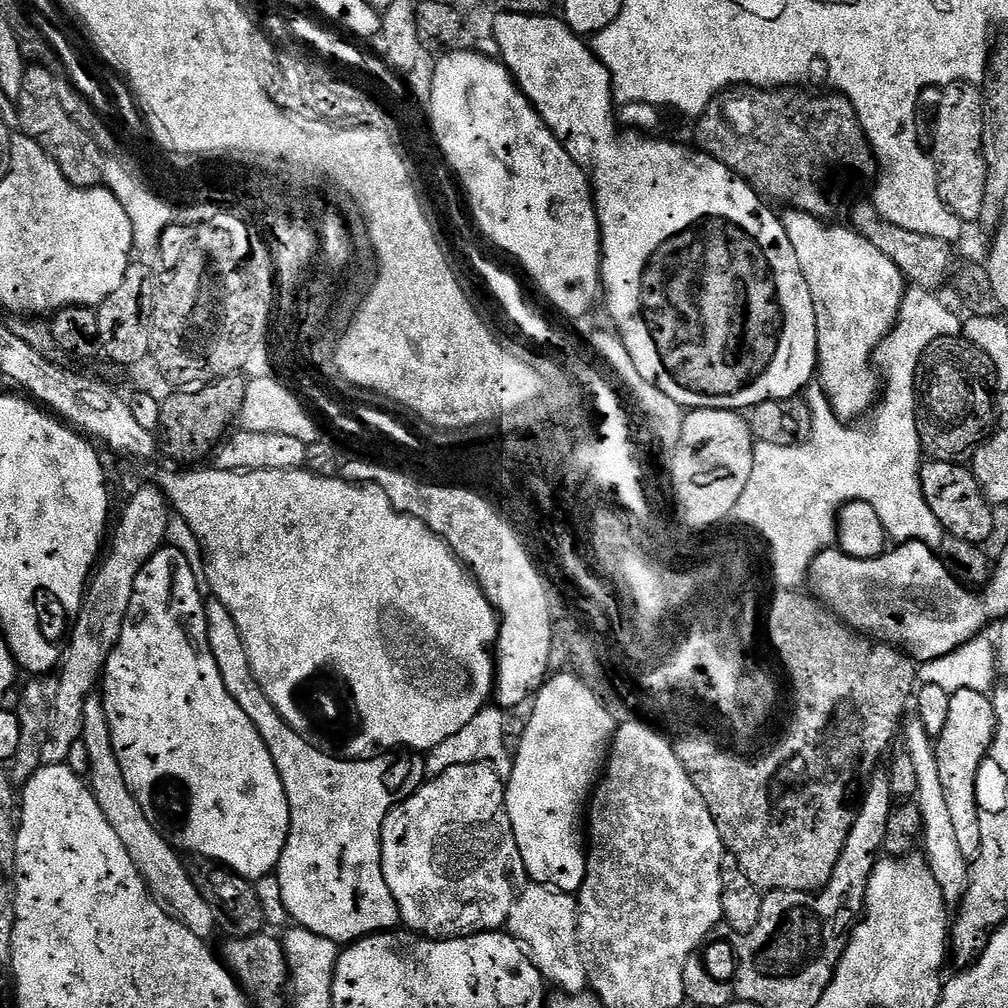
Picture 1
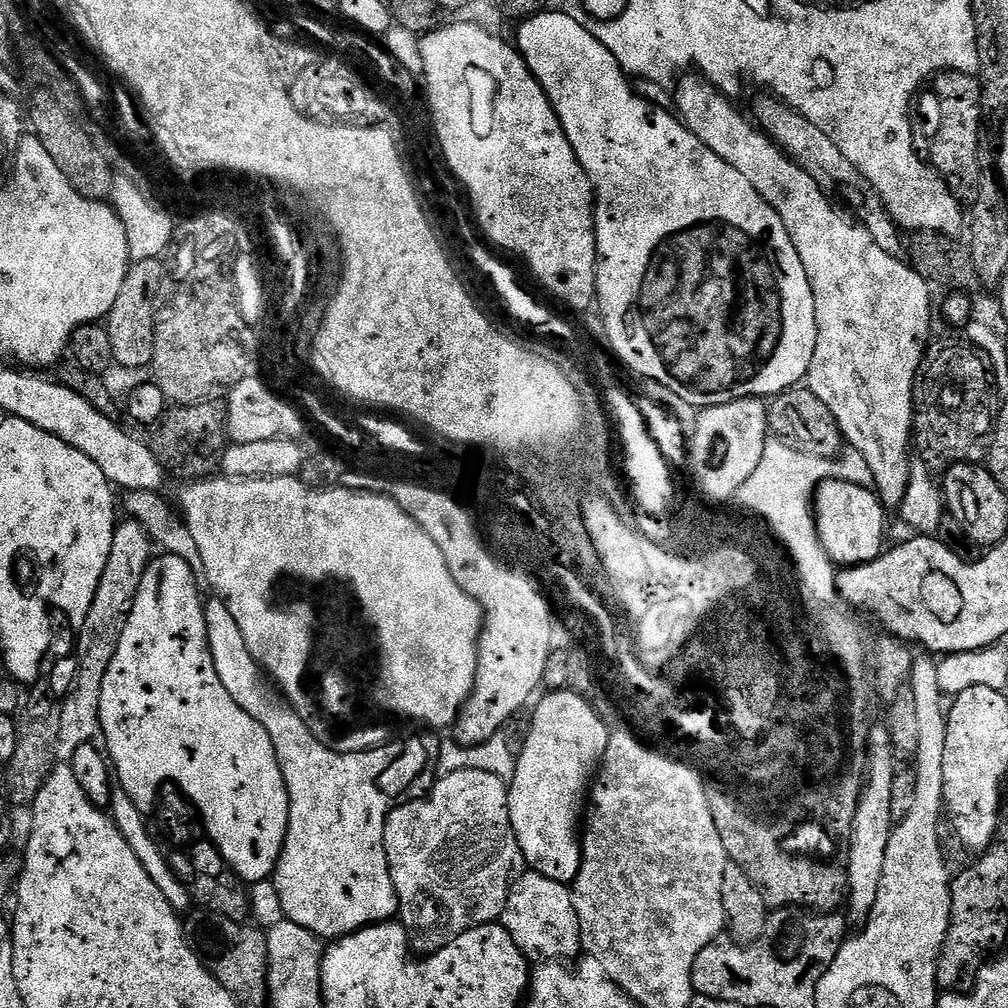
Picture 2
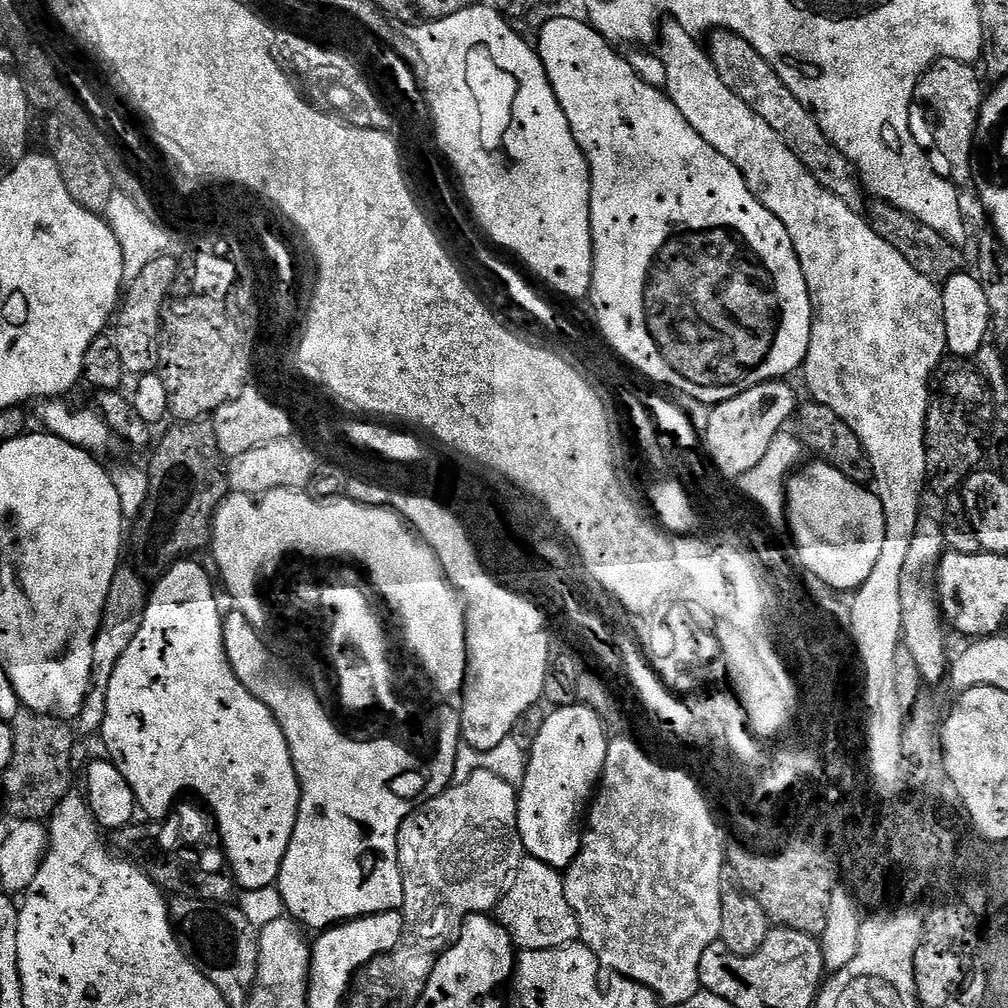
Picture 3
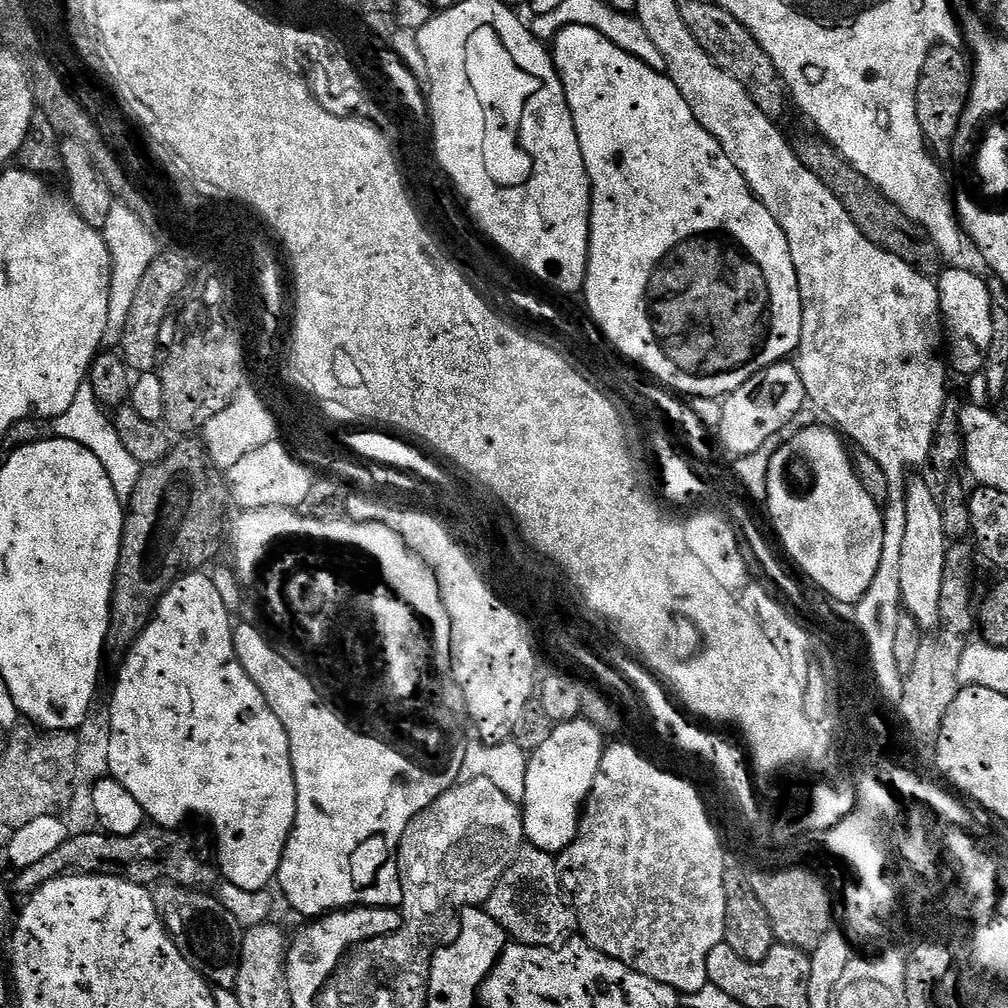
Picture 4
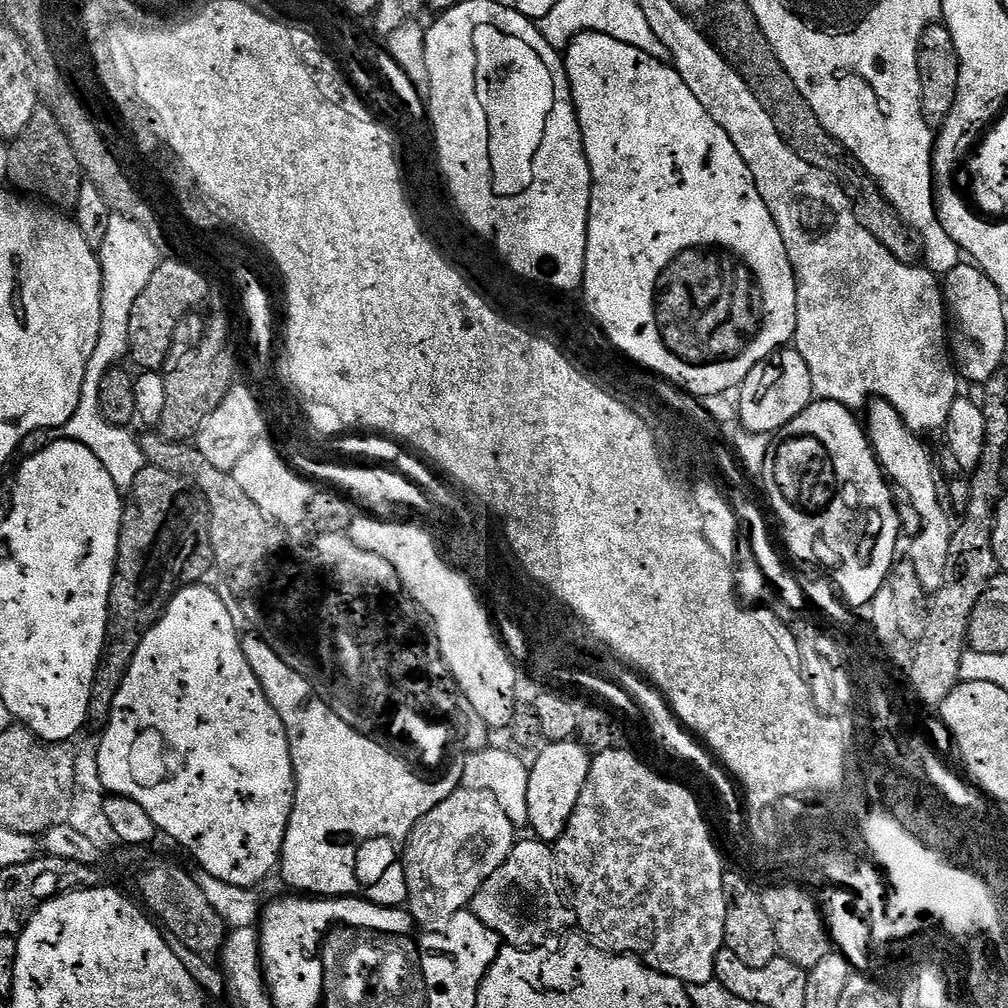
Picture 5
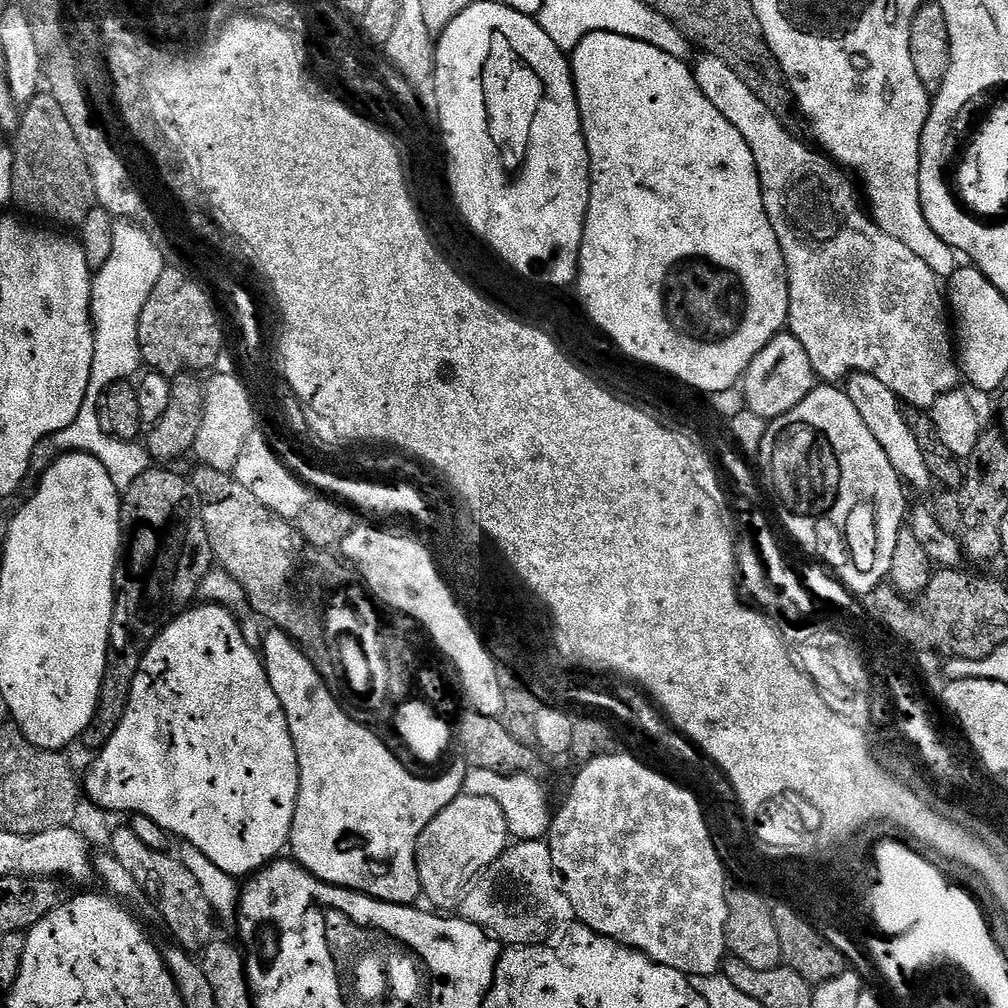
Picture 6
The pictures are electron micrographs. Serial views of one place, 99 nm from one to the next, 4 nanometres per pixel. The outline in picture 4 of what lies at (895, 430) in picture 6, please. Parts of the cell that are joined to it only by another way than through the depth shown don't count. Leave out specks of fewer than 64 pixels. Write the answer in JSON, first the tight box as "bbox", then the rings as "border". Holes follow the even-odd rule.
{"bbox":[902,478,950,630],"border":[[[922,478],[907,481],[904,489],[906,502],[906,539],[902,542],[902,598],[907,615],[915,618],[922,630],[932,630],[940,623],[942,602],[942,574],[950,539],[943,532],[941,501],[932,493]]]}

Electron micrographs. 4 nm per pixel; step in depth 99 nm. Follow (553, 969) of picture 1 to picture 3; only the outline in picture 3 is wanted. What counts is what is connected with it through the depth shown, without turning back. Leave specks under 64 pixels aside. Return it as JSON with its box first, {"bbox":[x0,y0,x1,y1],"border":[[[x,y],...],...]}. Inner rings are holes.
{"bbox":[494,858,580,950],"border":[[[526,858],[518,866],[503,898],[496,903],[494,916],[520,950],[561,948],[577,943],[580,934],[574,910],[570,910],[570,902],[566,902],[563,875],[541,860]]]}

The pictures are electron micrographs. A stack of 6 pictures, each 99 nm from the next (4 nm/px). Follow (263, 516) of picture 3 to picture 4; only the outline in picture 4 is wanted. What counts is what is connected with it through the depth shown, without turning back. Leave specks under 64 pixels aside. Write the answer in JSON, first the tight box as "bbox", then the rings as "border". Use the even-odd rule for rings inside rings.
{"bbox":[230,508,440,608],"border":[[[254,508],[241,511],[239,515],[240,517],[233,524],[231,521],[230,533],[235,537],[240,570],[244,576],[252,571],[252,564],[255,564],[257,556],[260,556],[260,548],[268,544],[268,540],[272,540],[273,536],[280,536],[285,532],[297,532],[298,534],[312,532],[318,536],[330,536],[341,543],[352,541],[353,546],[366,548],[368,552],[372,552],[373,556],[376,556],[376,559],[384,565],[388,580],[391,580],[392,584],[399,588],[399,592],[407,596],[413,604],[418,604],[418,606],[422,604],[422,608],[426,604],[434,604],[437,594],[440,593],[440,587],[437,585],[436,576],[433,575],[431,568],[406,546],[406,542],[397,532],[390,530],[390,526],[347,518],[315,520],[290,508]]]}

